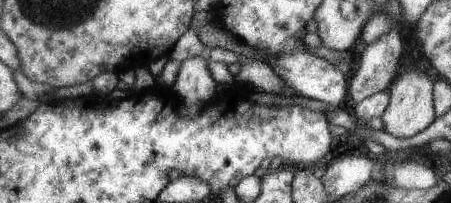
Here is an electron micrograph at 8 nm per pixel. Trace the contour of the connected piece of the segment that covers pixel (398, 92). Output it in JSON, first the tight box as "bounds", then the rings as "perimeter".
{"bounds":[380,70,435,139],"perimeter":[[[417,70],[397,74],[386,90],[388,103],[380,114],[382,130],[395,138],[406,139],[427,128],[435,117],[432,105],[433,85],[433,79]]]}

